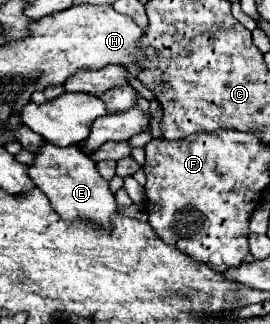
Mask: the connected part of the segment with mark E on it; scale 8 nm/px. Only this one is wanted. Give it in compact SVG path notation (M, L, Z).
M44 141L40 151L34 155L34 161L28 165L28 175L34 185L50 199L52 209L66 221L88 219L104 227L110 225L110 215L116 213L114 195L108 189L108 181L100 177L94 161L88 159L88 155L84 155L78 147L58 147Z

